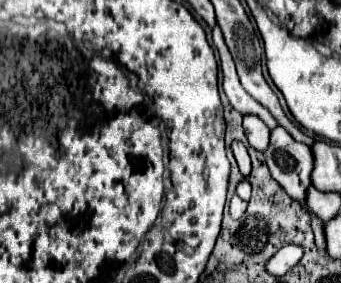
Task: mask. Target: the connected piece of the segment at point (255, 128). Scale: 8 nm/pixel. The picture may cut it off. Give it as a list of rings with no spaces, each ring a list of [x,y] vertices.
[[[244,115],[244,131],[248,137],[248,143],[256,149],[256,151],[266,151],[268,147],[268,127],[264,127],[264,123],[260,119],[256,119],[256,115]]]

